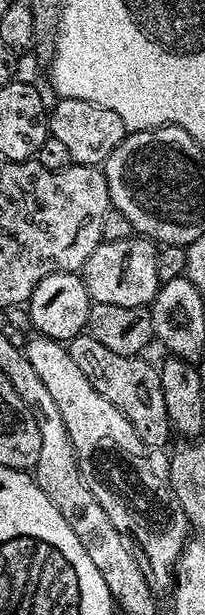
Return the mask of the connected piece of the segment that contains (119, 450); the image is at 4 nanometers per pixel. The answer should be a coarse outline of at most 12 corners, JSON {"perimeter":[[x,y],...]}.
{"perimeter":[[60,340],[25,352],[89,493],[170,592],[189,524],[145,445]]}

